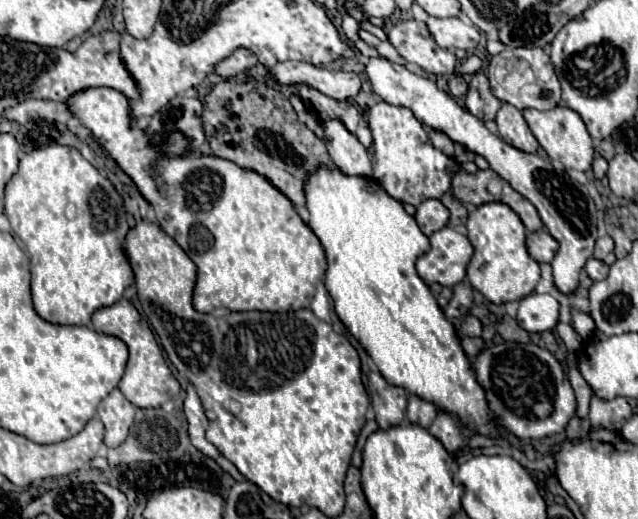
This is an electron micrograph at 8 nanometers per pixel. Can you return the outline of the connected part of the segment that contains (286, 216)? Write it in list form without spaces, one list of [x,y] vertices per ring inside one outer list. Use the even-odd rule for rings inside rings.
[[[87,88],[75,92],[67,100],[67,106],[71,114],[93,132],[115,162],[135,180],[141,194],[155,208],[159,226],[197,264],[197,284],[193,294],[193,306],[197,312],[213,312],[219,306],[233,312],[289,312],[307,308],[313,302],[317,289],[324,285],[321,278],[327,270],[325,250],[319,238],[293,210],[291,202],[263,176],[243,170],[229,160],[193,156],[187,152],[187,138],[179,132],[171,134],[163,148],[153,148],[145,132],[131,128],[129,100],[113,88]]]

